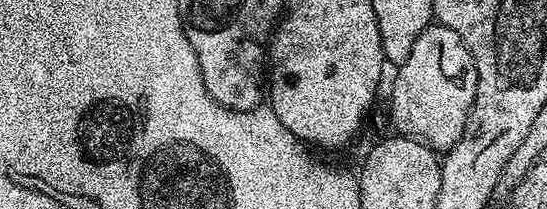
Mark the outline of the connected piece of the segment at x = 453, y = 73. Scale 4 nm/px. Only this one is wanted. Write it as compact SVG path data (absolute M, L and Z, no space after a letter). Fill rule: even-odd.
M439 23L429 24L422 35L418 35L410 55L395 72L396 82L392 85L392 125L396 129L393 130L437 151L453 149L456 140L464 134L468 113L476 98L476 64L458 31Z

